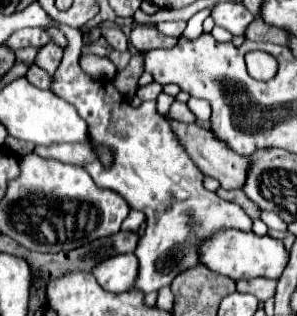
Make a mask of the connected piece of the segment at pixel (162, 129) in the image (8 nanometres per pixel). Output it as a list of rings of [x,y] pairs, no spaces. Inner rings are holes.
[[[61,23],[55,25],[65,33],[67,47],[63,61],[53,75],[55,81],[51,85],[51,91],[71,103],[87,121],[93,143],[107,145],[115,151],[115,163],[111,169],[105,169],[87,145],[35,147],[33,153],[43,159],[73,163],[87,169],[97,187],[119,193],[131,209],[145,213],[145,233],[135,249],[135,255],[139,259],[139,279],[135,289],[143,293],[157,291],[169,285],[179,273],[195,267],[201,261],[201,251],[197,249],[205,243],[207,237],[223,229],[251,231],[253,221],[237,203],[225,201],[217,193],[203,187],[203,173],[183,151],[165,117],[157,113],[157,101],[145,101],[141,103],[141,107],[131,107],[125,99],[121,99],[121,93],[109,81],[87,77],[77,61],[77,47],[81,47],[83,43],[81,31]],[[169,257],[175,259],[173,265],[167,261]]]

